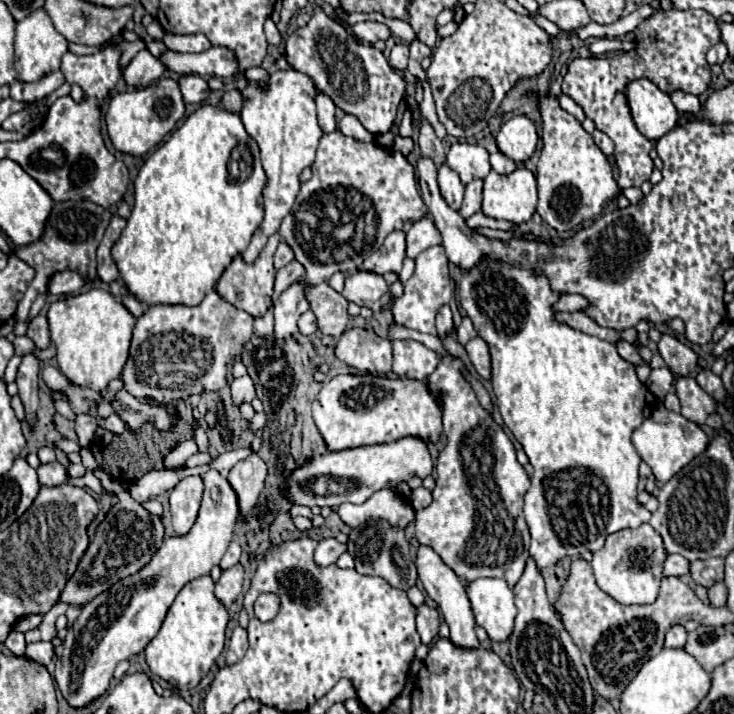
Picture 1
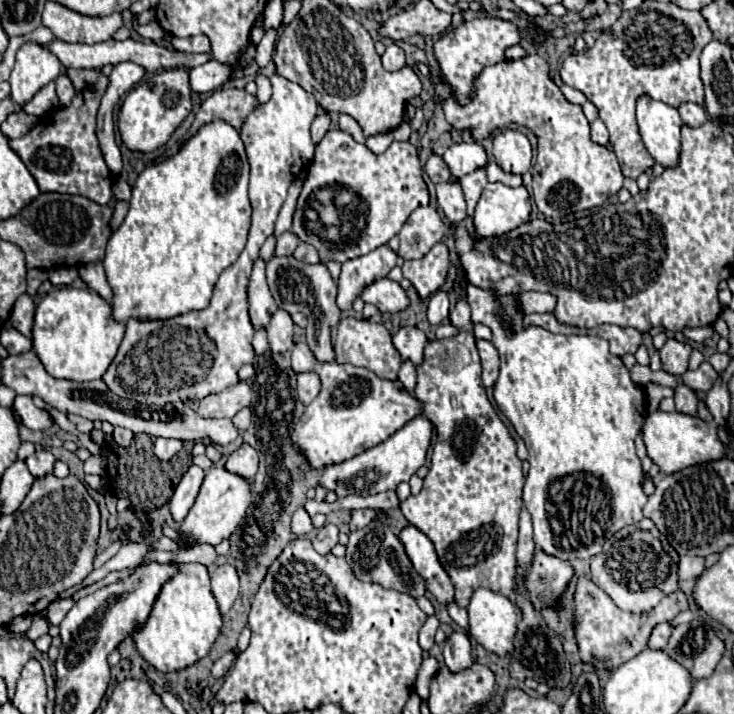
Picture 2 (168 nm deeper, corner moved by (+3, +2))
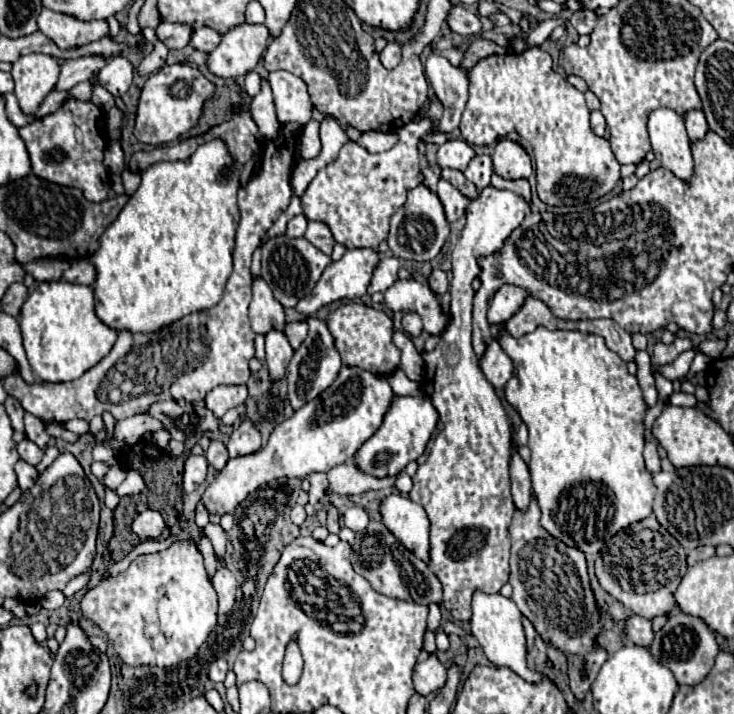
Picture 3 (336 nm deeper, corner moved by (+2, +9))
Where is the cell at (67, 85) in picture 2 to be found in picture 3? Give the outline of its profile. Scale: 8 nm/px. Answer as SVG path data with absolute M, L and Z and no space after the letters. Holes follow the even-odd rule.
M85 81L85 83L77 83L71 91L69 91L69 97L71 99L77 99L77 101L87 101L91 97L91 83Z

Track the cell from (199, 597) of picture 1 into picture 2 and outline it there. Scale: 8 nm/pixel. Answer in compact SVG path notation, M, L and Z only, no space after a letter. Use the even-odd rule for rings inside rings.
M180 564L178 572L162 586L148 620L132 634L138 654L156 670L182 670L204 658L222 626L222 614L210 592L208 570L202 564Z

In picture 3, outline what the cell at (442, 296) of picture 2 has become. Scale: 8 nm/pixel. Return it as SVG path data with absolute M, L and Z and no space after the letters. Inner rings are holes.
M433 271L431 277L429 277L429 287L431 287L431 291L435 291L437 295L445 295L445 293L447 293L447 287L449 287L447 275L445 275L443 271Z

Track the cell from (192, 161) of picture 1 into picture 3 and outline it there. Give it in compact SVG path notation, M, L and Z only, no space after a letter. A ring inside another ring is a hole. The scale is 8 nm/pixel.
M211 139L199 145L185 161L159 161L141 171L141 185L119 217L105 229L99 239L97 253L91 261L97 269L95 281L95 311L97 317L121 331L151 333L183 315L209 309L219 303L227 277L233 271L233 243L239 219L237 191L241 165L235 161L223 139Z

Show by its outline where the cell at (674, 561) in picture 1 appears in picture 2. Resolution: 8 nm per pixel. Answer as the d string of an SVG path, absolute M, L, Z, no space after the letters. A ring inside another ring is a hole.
M682 556L678 562L678 576L680 580L694 580L704 570L704 558L700 556Z

